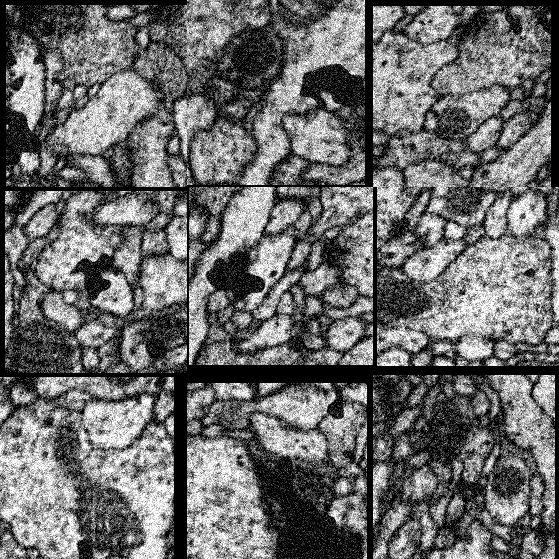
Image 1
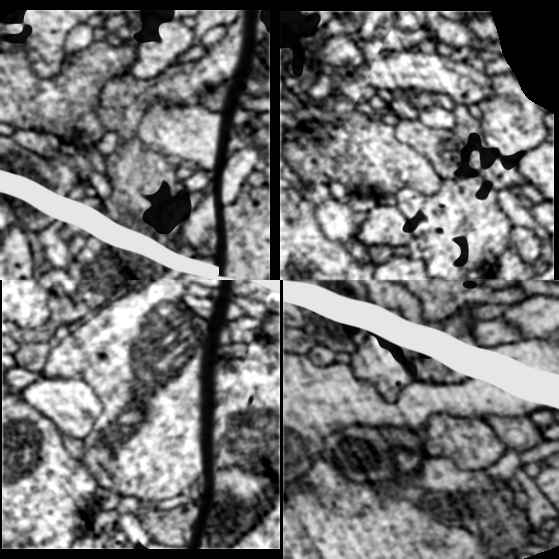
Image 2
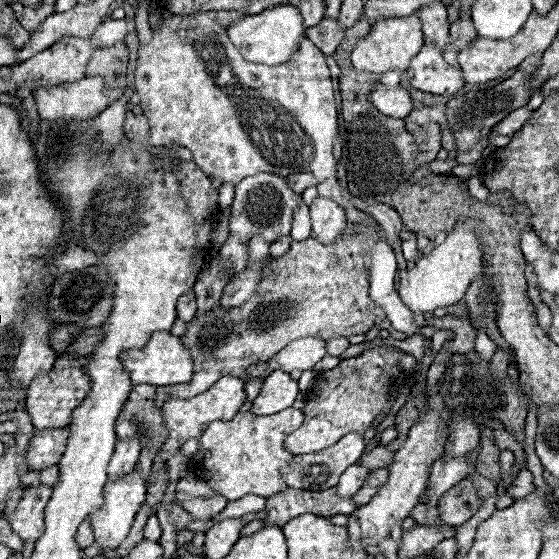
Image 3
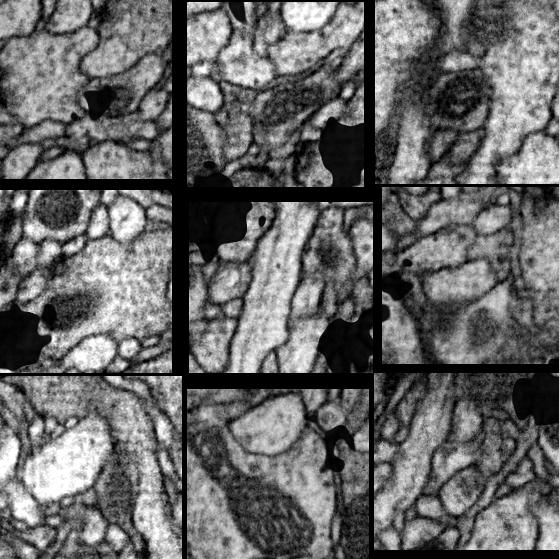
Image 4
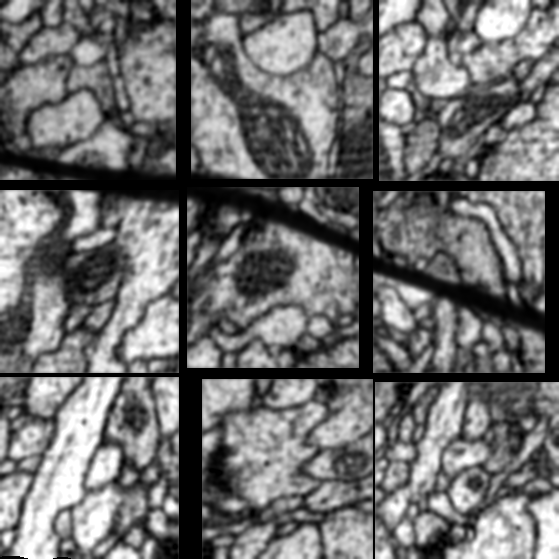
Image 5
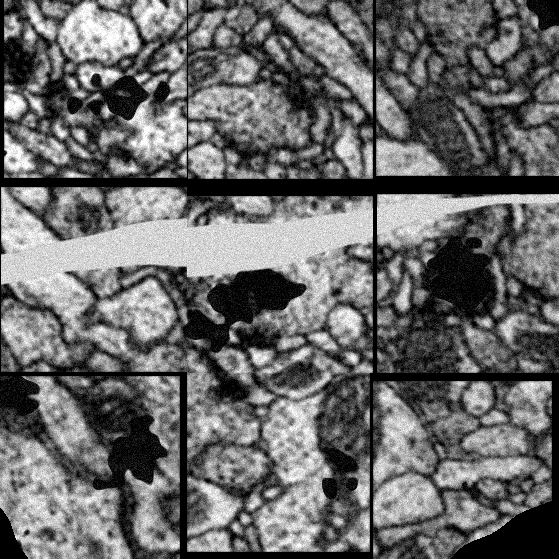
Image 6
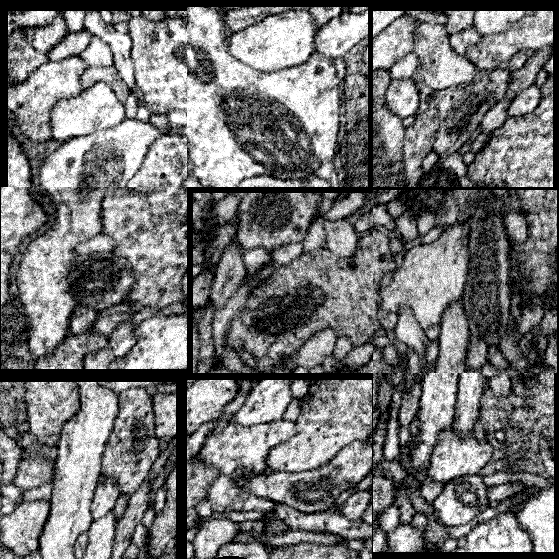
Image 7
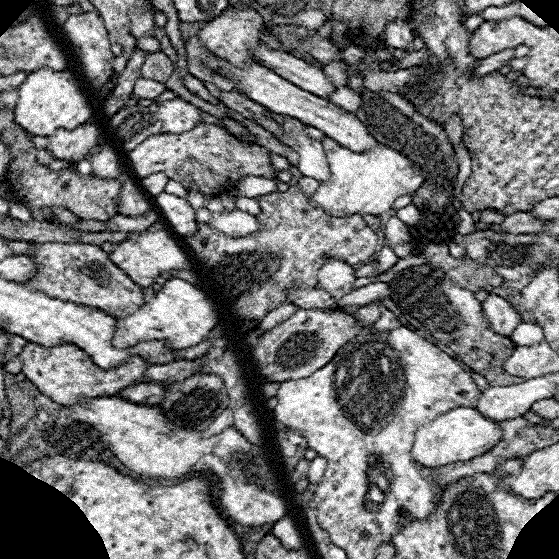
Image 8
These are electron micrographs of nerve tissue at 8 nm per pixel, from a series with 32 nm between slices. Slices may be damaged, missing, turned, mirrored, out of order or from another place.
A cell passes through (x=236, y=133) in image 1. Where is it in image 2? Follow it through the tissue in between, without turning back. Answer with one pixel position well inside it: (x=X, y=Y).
(x=470, y=443)

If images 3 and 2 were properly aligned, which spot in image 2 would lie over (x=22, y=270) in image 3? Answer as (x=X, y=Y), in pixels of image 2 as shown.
(x=353, y=514)

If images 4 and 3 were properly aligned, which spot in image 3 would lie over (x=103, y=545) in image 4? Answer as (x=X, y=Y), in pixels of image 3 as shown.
(x=474, y=355)

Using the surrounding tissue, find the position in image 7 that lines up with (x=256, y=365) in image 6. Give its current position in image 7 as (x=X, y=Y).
(x=249, y=252)

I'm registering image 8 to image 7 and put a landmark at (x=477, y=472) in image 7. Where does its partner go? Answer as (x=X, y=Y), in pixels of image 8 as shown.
(x=228, y=7)

